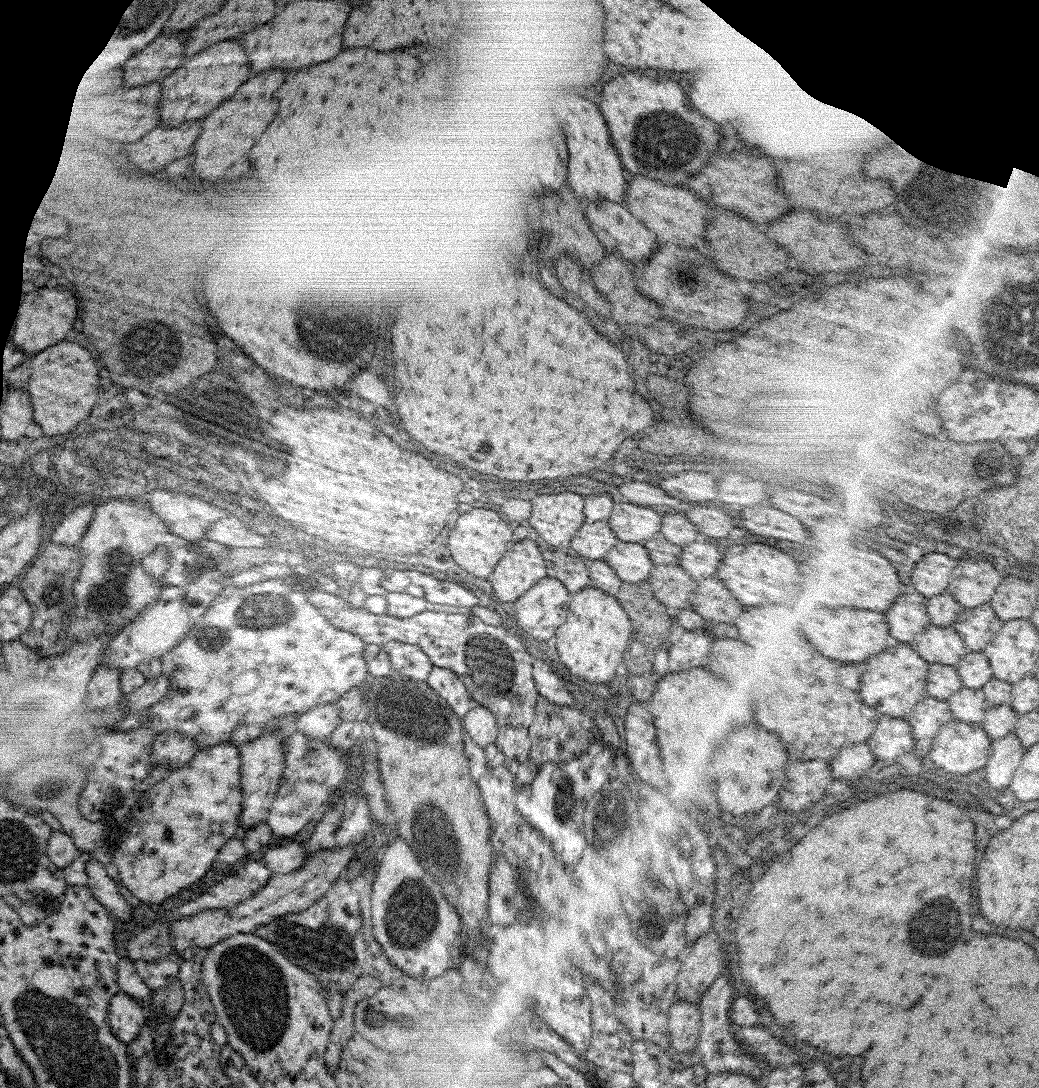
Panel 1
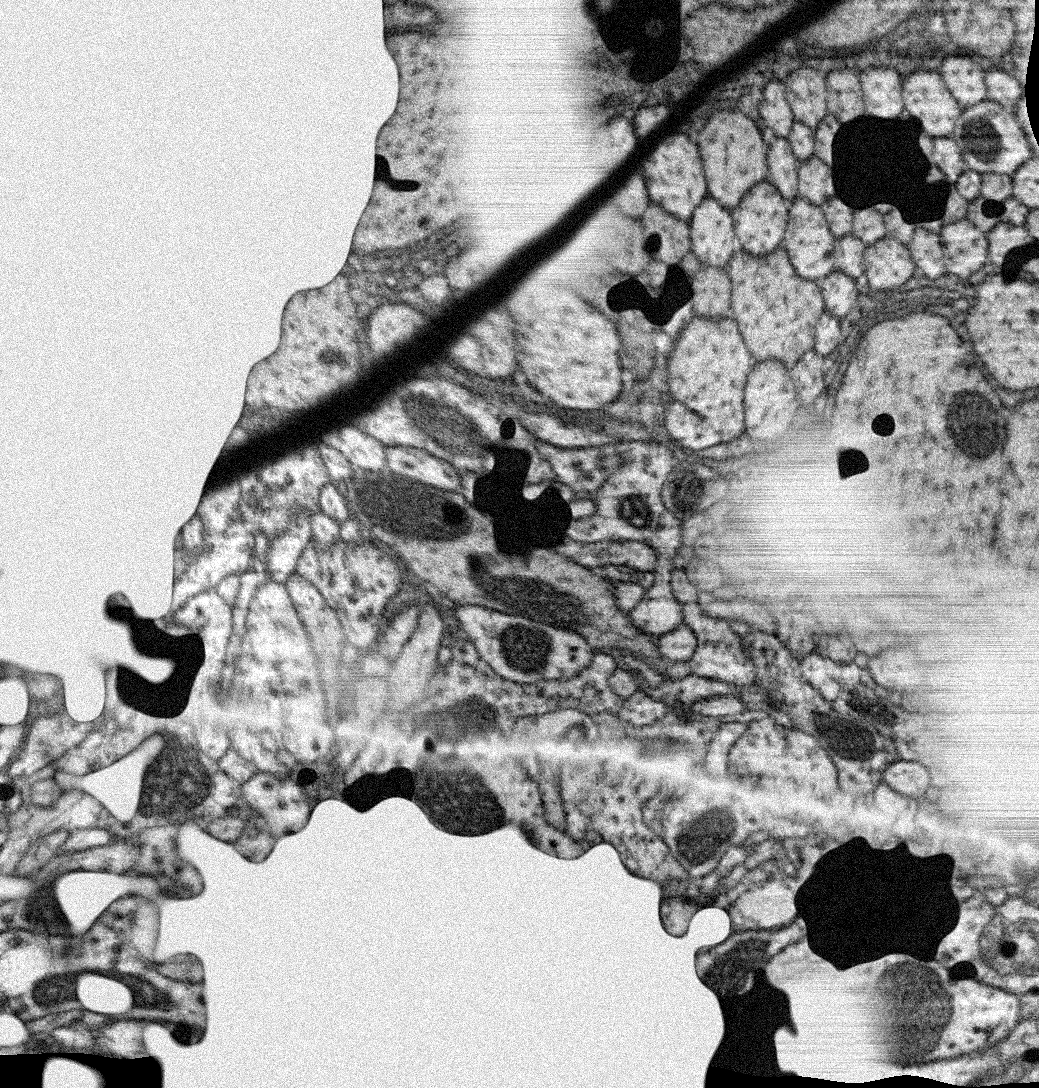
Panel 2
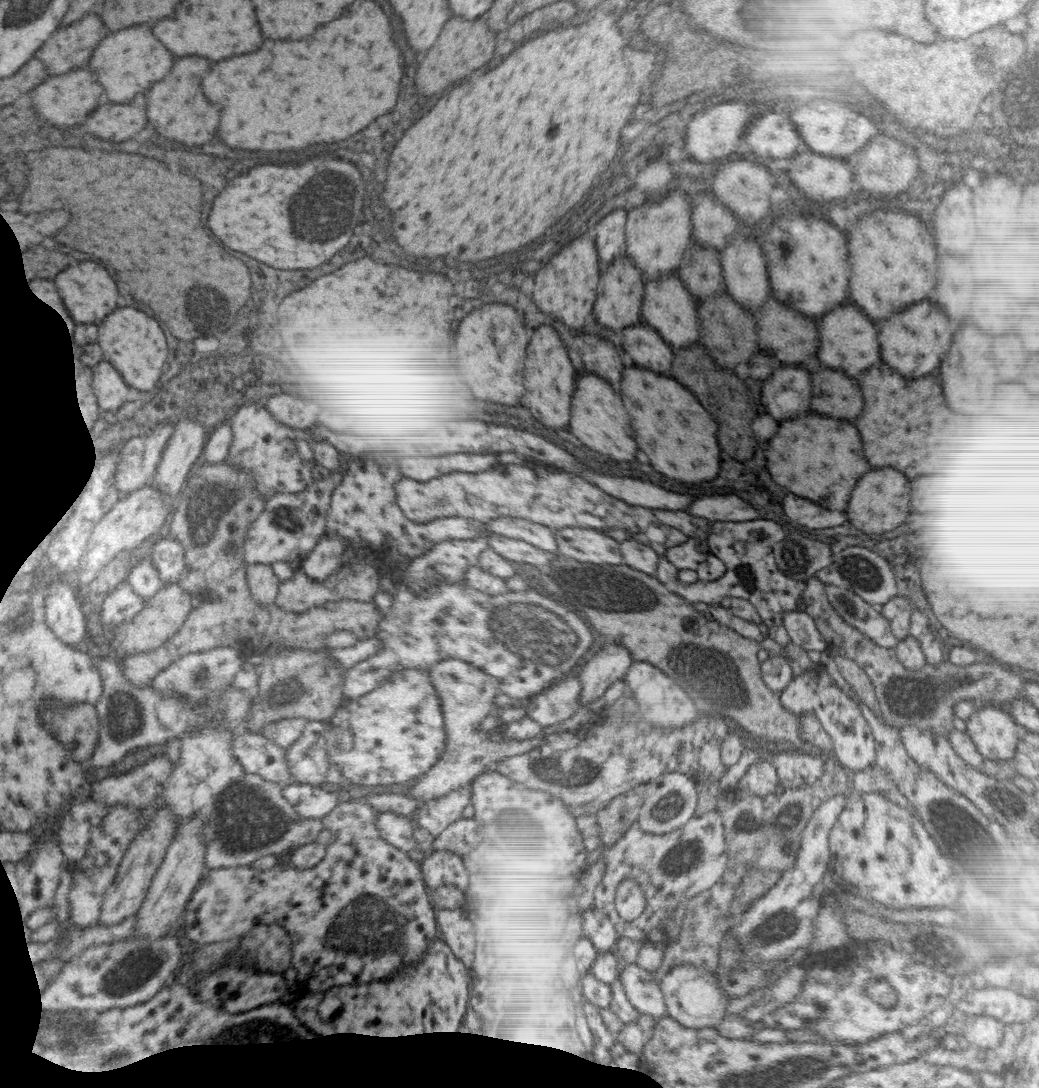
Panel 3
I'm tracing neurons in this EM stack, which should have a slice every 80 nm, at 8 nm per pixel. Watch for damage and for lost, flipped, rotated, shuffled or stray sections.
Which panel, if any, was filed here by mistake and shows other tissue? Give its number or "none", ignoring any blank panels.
none

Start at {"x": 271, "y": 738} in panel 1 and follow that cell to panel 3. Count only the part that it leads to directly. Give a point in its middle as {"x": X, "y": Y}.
{"x": 468, "y": 690}

